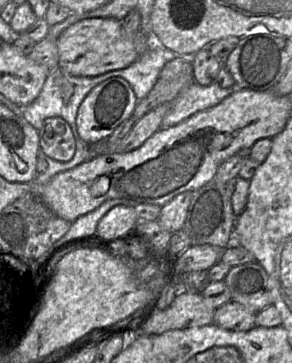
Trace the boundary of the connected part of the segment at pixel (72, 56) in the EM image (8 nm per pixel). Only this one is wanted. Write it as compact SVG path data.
M88 18L81 20L65 30L56 40L59 61L58 66L77 77L95 77L112 70L123 69L131 65L140 56L134 39L129 38L123 28L122 21L113 18Z

